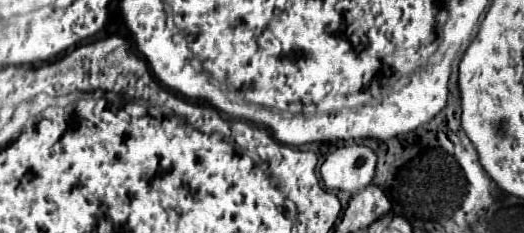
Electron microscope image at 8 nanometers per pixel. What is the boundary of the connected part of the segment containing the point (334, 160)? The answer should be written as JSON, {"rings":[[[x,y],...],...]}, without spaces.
{"rings":[[[345,142],[345,146],[337,146],[333,154],[327,156],[321,166],[321,178],[327,188],[355,194],[371,184],[375,162],[377,156],[369,146]]]}

